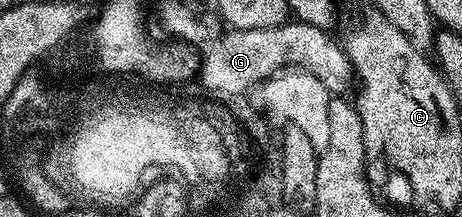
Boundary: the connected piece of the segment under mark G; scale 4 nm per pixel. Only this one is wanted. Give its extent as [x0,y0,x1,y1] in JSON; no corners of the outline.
[200,22,354,96]

